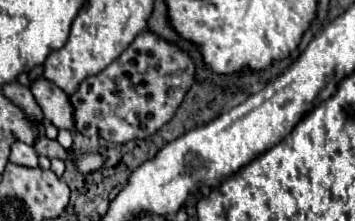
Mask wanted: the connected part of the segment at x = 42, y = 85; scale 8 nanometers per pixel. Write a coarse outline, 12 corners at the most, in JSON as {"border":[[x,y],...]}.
{"border":[[42,76],[30,90],[46,120],[76,130],[68,94]]}

